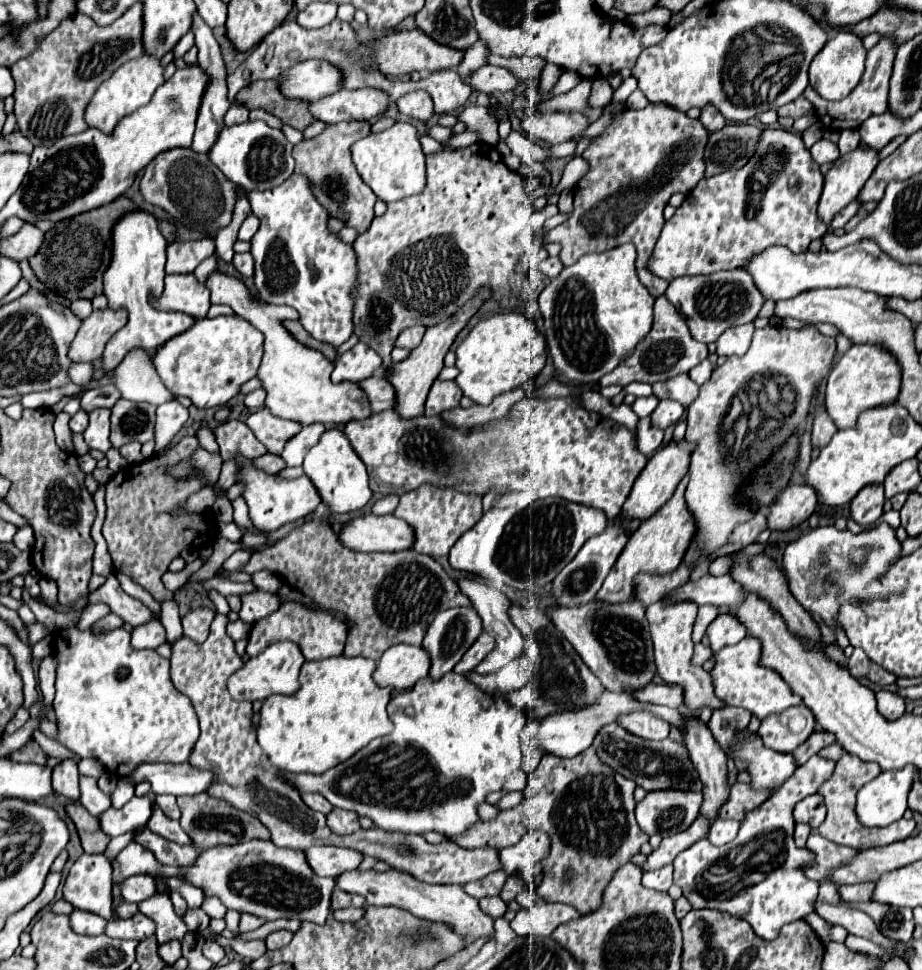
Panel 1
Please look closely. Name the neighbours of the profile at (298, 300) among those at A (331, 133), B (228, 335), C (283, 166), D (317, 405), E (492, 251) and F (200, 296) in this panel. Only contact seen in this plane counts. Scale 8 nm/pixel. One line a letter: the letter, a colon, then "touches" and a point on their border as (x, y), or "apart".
A: touches (314, 191)
B: apart
C: touches (269, 188)
D: touches (276, 304)
E: touches (356, 287)
F: apart

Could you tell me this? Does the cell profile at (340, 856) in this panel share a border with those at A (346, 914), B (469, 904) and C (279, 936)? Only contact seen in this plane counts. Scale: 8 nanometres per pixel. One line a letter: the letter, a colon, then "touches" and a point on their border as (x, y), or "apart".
A: apart
B: touches (346, 870)
C: apart

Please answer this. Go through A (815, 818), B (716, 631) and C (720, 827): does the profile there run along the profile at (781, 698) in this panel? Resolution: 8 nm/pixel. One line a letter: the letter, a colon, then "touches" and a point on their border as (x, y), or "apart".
A: apart
B: touches (730, 645)
C: apart

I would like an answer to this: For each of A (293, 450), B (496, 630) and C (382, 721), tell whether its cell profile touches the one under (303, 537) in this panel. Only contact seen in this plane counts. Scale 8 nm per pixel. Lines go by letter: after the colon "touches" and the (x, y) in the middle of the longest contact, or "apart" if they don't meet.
A: apart
B: touches (463, 592)
C: touches (360, 655)

